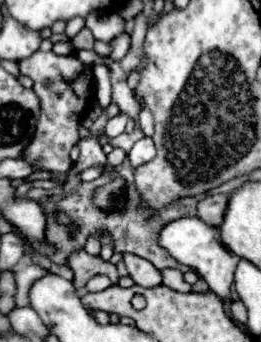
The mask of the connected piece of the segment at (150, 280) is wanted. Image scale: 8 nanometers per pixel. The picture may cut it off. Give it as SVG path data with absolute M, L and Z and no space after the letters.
M124 254L124 262L126 262L126 268L128 268L132 280L138 286L154 288L154 286L162 284L162 274L152 262L148 262L140 256L134 256L134 254Z

